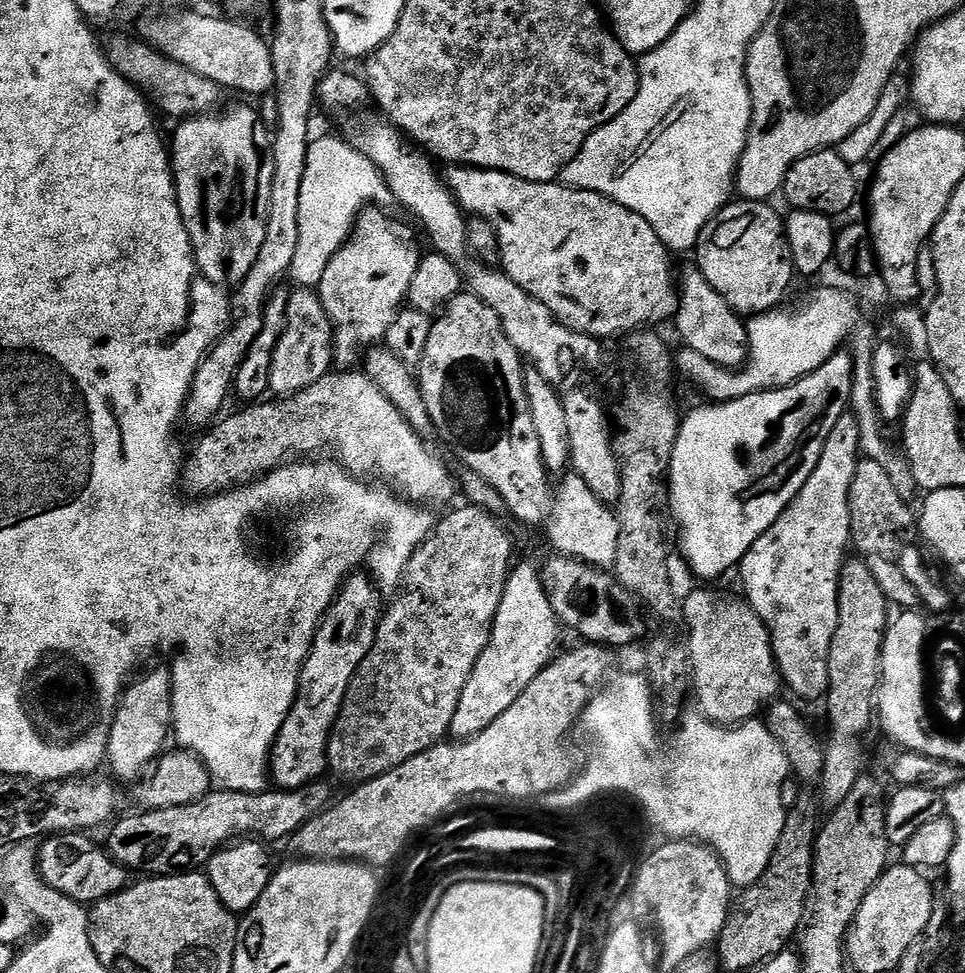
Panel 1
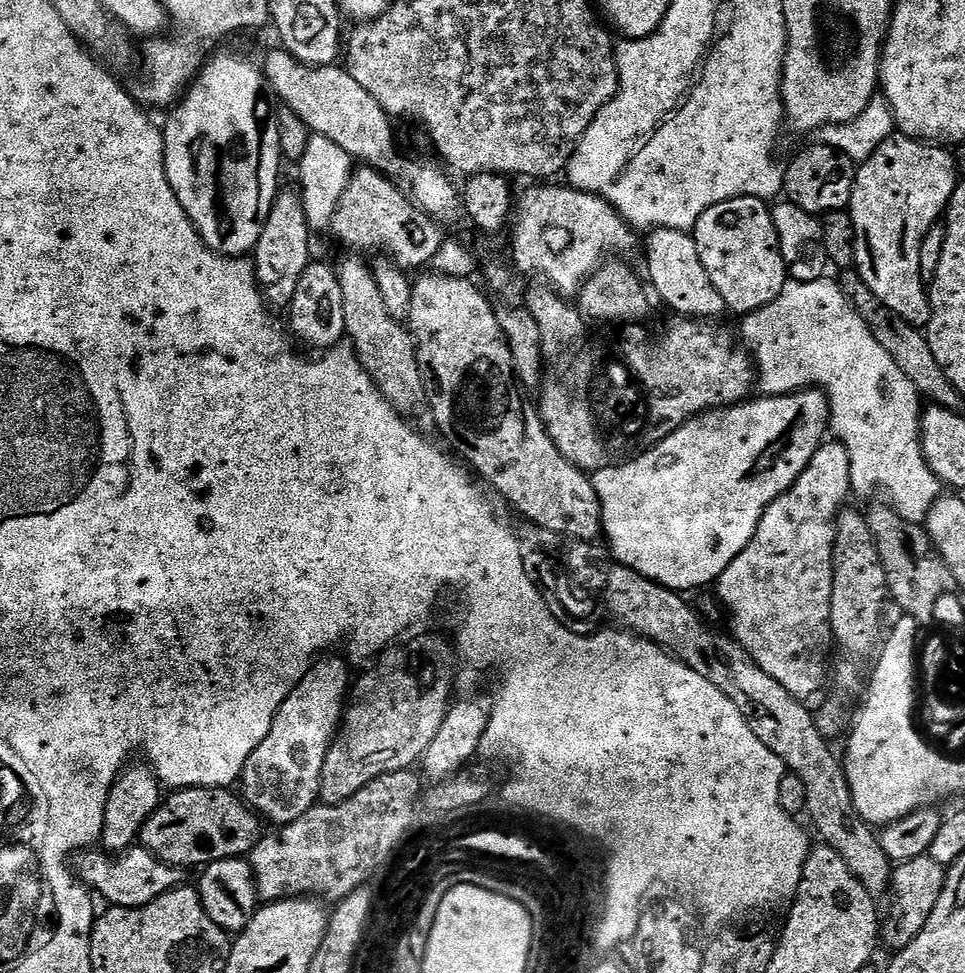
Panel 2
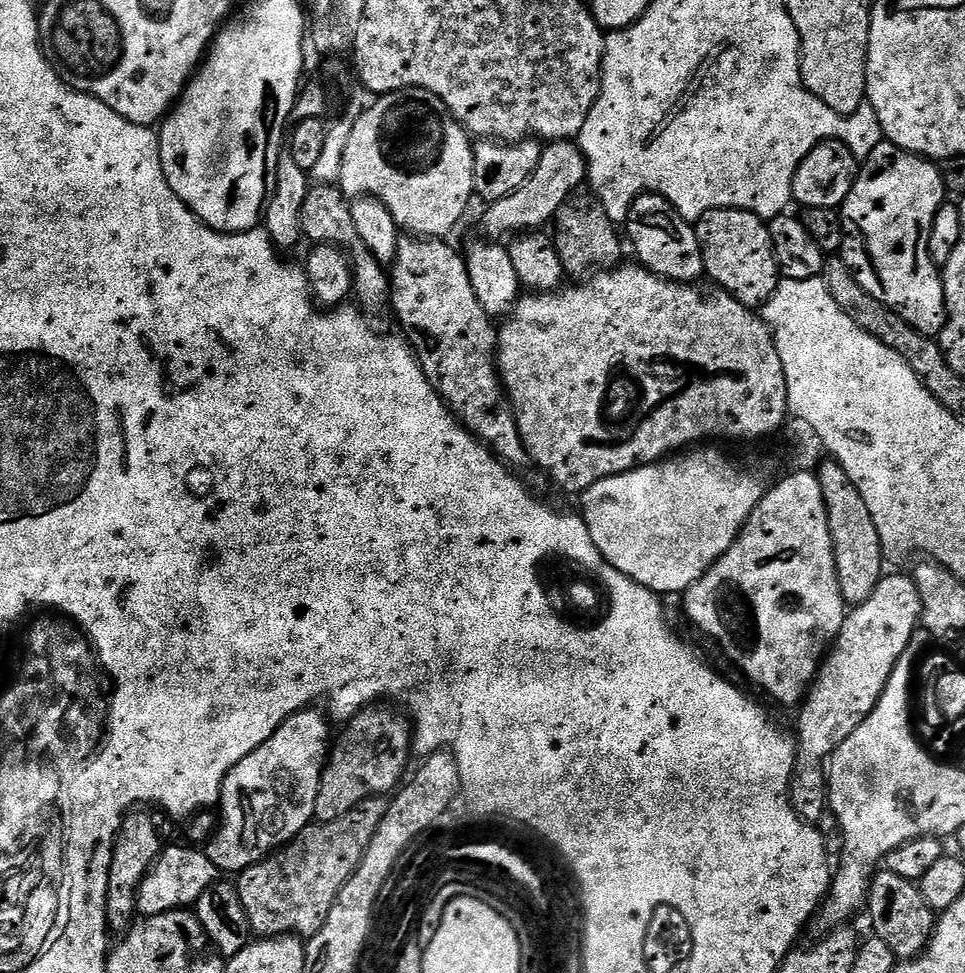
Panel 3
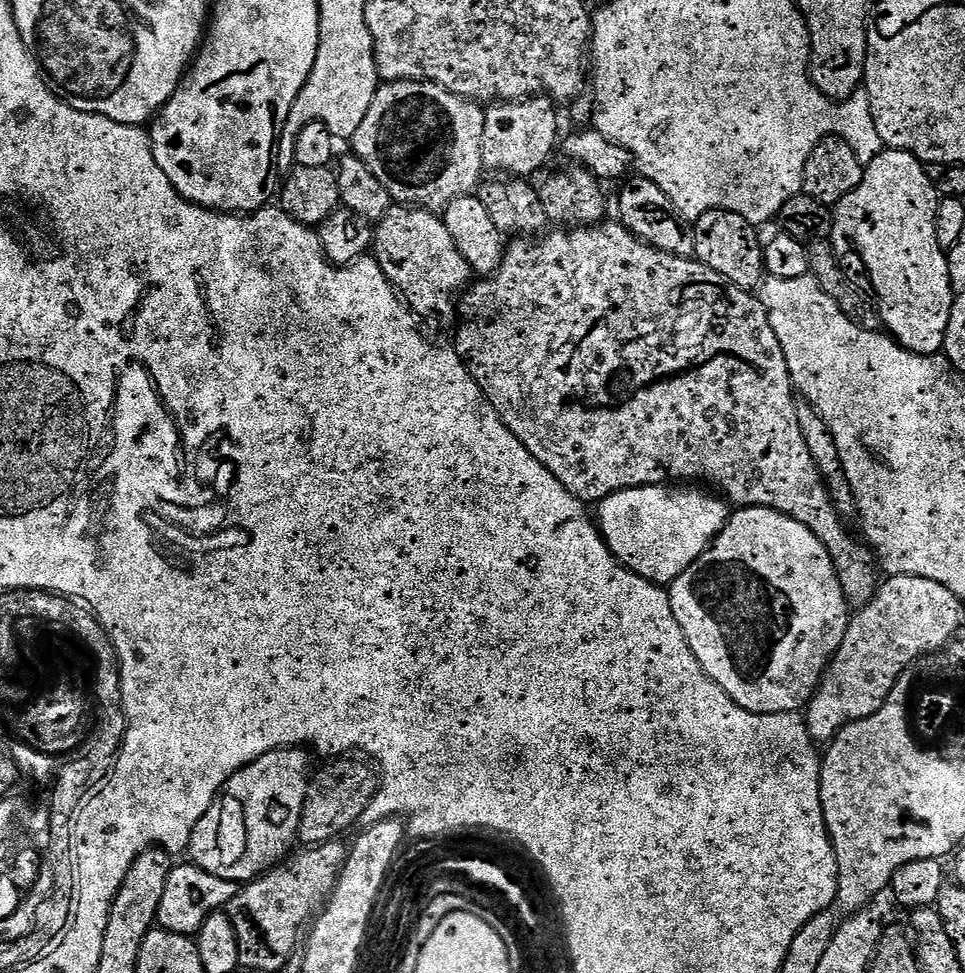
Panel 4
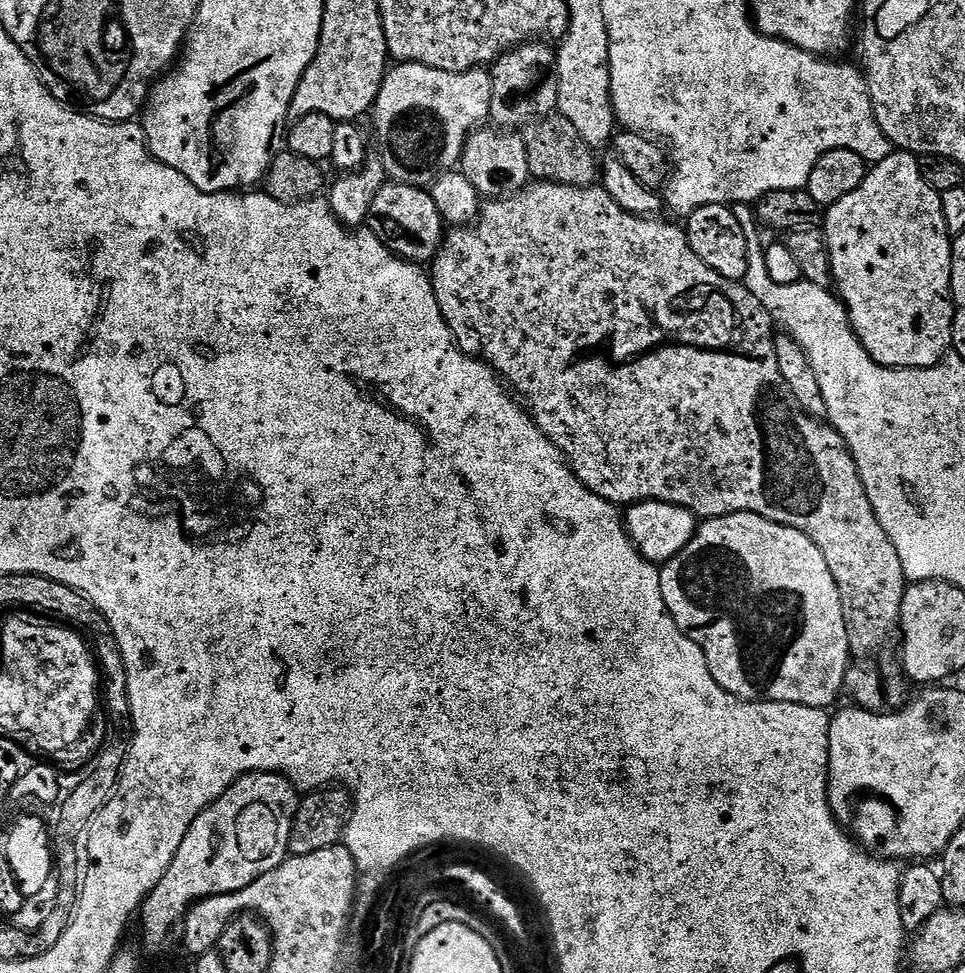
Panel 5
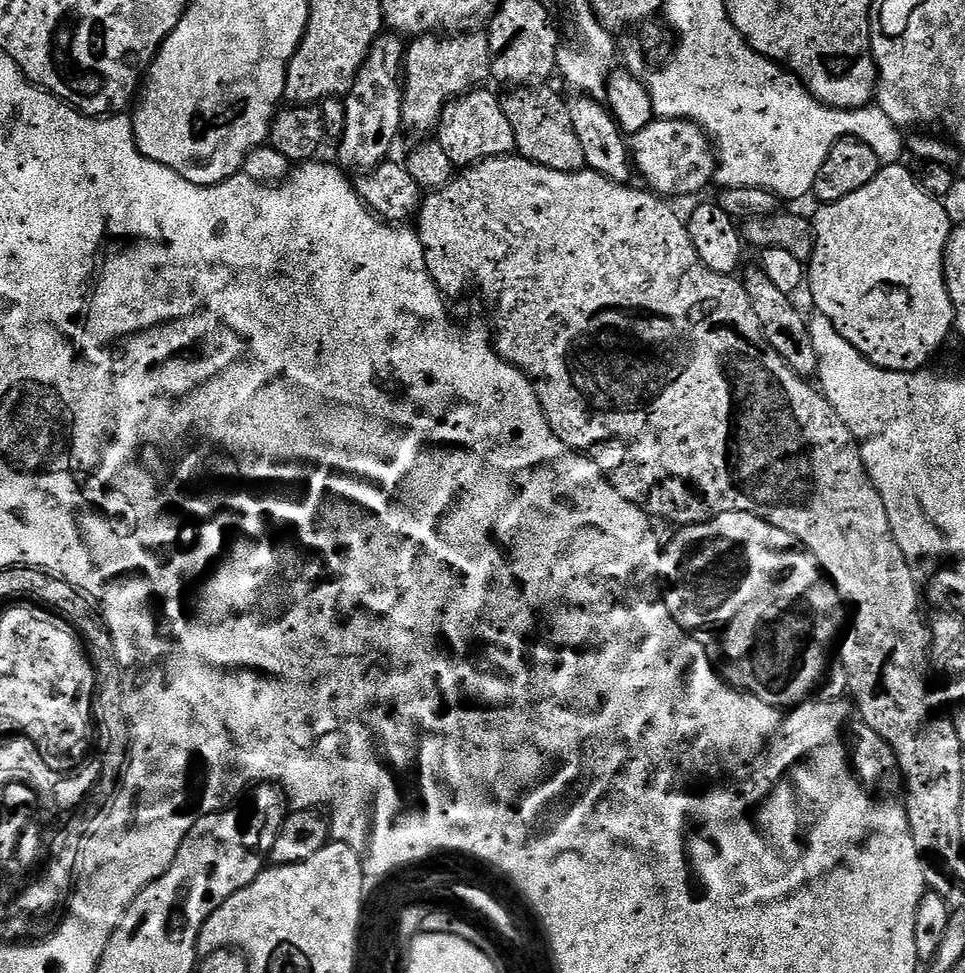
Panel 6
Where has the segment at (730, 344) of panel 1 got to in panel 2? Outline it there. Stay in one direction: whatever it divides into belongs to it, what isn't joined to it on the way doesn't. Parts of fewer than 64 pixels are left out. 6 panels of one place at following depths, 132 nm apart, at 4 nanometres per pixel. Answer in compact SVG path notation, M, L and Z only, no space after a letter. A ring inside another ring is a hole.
M653 228L648 236L648 276L647 283L651 291L660 295L660 300L668 308L673 308L680 318L707 320L709 322L725 315L726 309L722 294L714 290L702 258L698 258L698 246L695 235L674 230L673 228Z

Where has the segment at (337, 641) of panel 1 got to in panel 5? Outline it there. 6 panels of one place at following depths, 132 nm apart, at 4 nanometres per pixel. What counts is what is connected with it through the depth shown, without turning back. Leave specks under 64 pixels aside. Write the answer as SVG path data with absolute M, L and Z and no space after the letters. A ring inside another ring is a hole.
M247 772L186 830L174 862L162 874L162 882L144 900L138 913L144 944L152 952L164 952L181 943L184 920L199 900L230 894L250 886L262 874L270 874L290 853L290 830L302 796L291 780L278 772Z

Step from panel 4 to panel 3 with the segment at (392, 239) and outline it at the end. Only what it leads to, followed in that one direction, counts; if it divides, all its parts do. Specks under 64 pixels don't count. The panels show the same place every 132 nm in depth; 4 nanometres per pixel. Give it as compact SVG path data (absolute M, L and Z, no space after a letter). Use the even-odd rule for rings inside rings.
M404 238L401 239L397 246L396 260L390 265L390 279L391 279L391 311L396 311L396 316L409 328L412 332L421 332L422 335L428 339L428 344L416 344L414 351L417 360L419 360L422 370L428 375L432 385L436 388L436 393L441 396L444 403L448 405L453 416L468 429L477 439L487 444L492 450L493 456L497 460L504 461L505 464L511 466L513 469L520 470L523 464L529 463L528 451L524 448L524 443L520 437L520 431L516 425L516 415L512 413L512 405L506 399L504 385L500 382L500 369L496 367L496 337L498 335L497 325L494 323L493 317L488 315L486 310L482 310L482 306L478 302L478 294L474 294L474 286L470 286L470 274L468 273L468 265L465 257L460 256L454 249L440 238Z

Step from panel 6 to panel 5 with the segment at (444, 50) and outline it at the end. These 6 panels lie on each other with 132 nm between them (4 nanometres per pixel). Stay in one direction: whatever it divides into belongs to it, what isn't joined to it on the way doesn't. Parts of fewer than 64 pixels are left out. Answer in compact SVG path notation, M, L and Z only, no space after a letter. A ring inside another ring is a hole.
M421 64L389 67L370 113L376 127L375 155L382 162L385 177L431 189L439 176L459 165L464 143L491 117L491 97L492 74L483 67L469 72L434 70Z

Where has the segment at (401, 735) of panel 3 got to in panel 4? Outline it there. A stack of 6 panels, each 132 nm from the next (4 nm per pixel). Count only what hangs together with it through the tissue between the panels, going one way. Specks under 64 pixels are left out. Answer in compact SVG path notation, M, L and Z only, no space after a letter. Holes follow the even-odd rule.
M336 758L325 763L328 764L325 768L320 768L317 772L315 769L314 775L308 781L308 793L300 819L298 840L301 845L315 846L340 840L343 832L350 831L356 823L364 820L364 811L376 798L378 772L371 763L368 765L363 762L368 763L360 758Z

